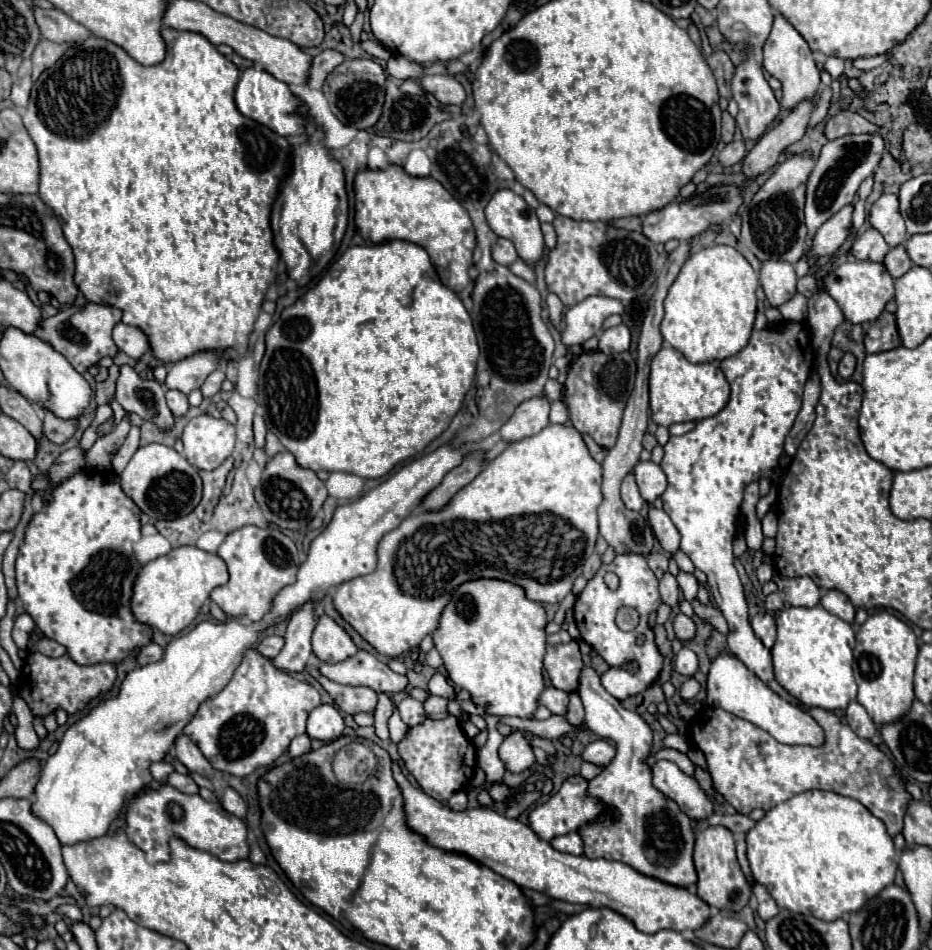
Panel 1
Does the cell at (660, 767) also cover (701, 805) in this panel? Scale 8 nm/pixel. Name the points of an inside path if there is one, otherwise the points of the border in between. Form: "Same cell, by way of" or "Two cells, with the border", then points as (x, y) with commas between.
Same cell, by way of (680, 783)

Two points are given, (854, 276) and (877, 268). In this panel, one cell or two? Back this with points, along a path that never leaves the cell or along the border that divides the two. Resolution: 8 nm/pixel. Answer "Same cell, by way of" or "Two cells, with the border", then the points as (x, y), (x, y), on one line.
Same cell, by way of (856, 272)

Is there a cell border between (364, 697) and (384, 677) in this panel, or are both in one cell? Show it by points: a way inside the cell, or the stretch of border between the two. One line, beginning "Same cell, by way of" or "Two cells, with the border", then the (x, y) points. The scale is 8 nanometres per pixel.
Two cells, with the border (318, 663), (318, 671), (326, 678), (331, 679), (331, 681), (341, 685), (369, 687), (369, 689), (373, 689), (378, 694)

